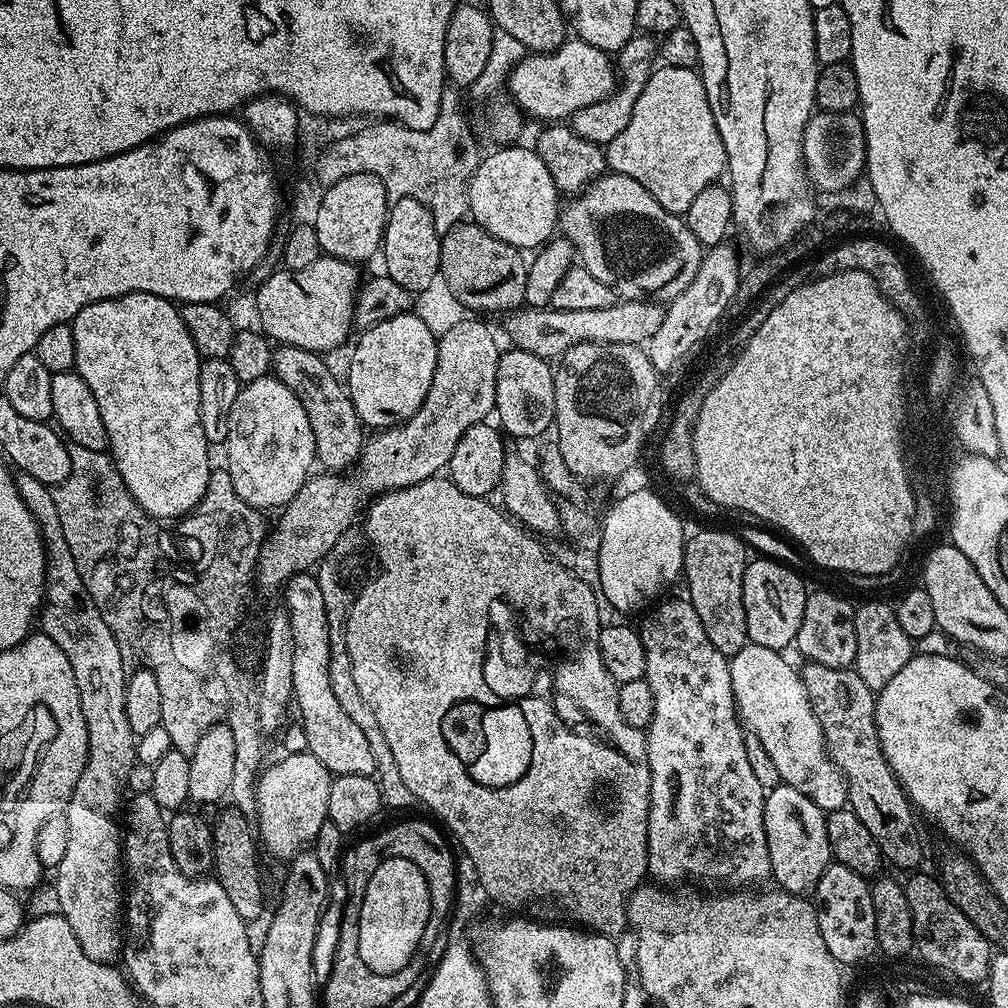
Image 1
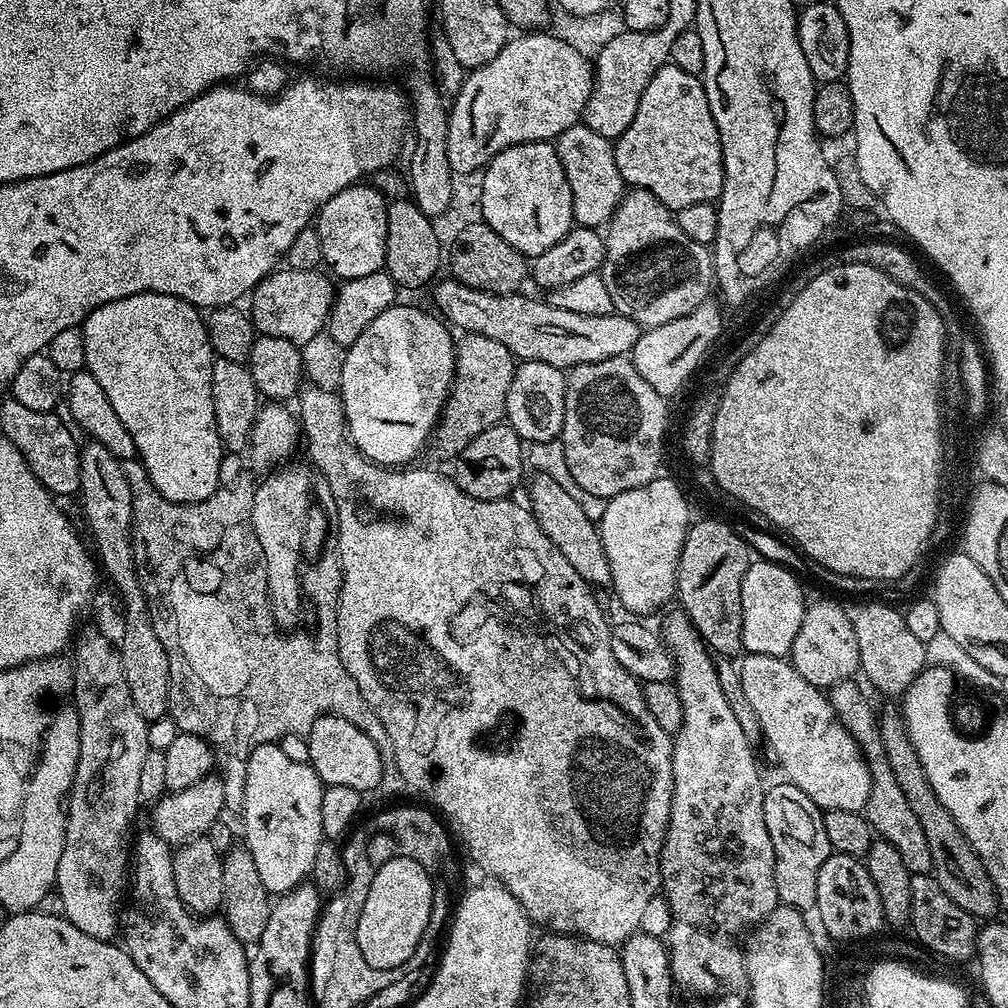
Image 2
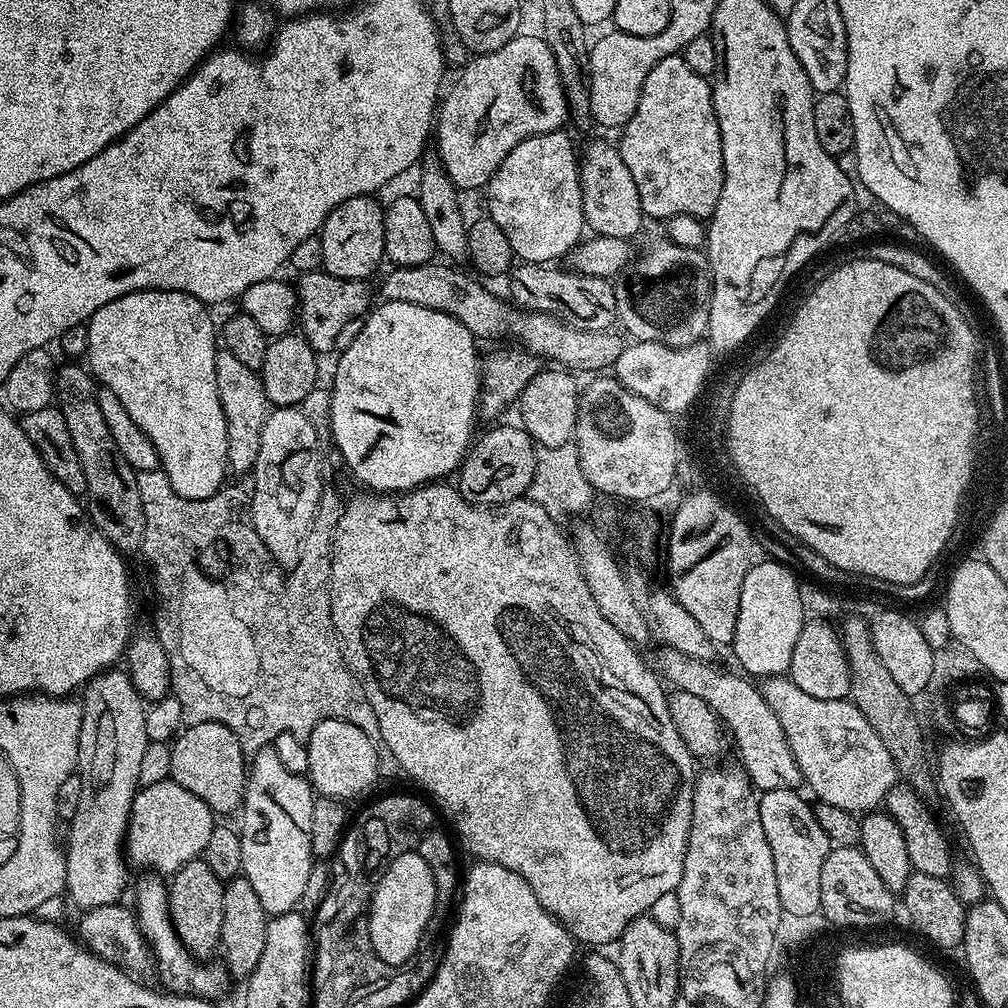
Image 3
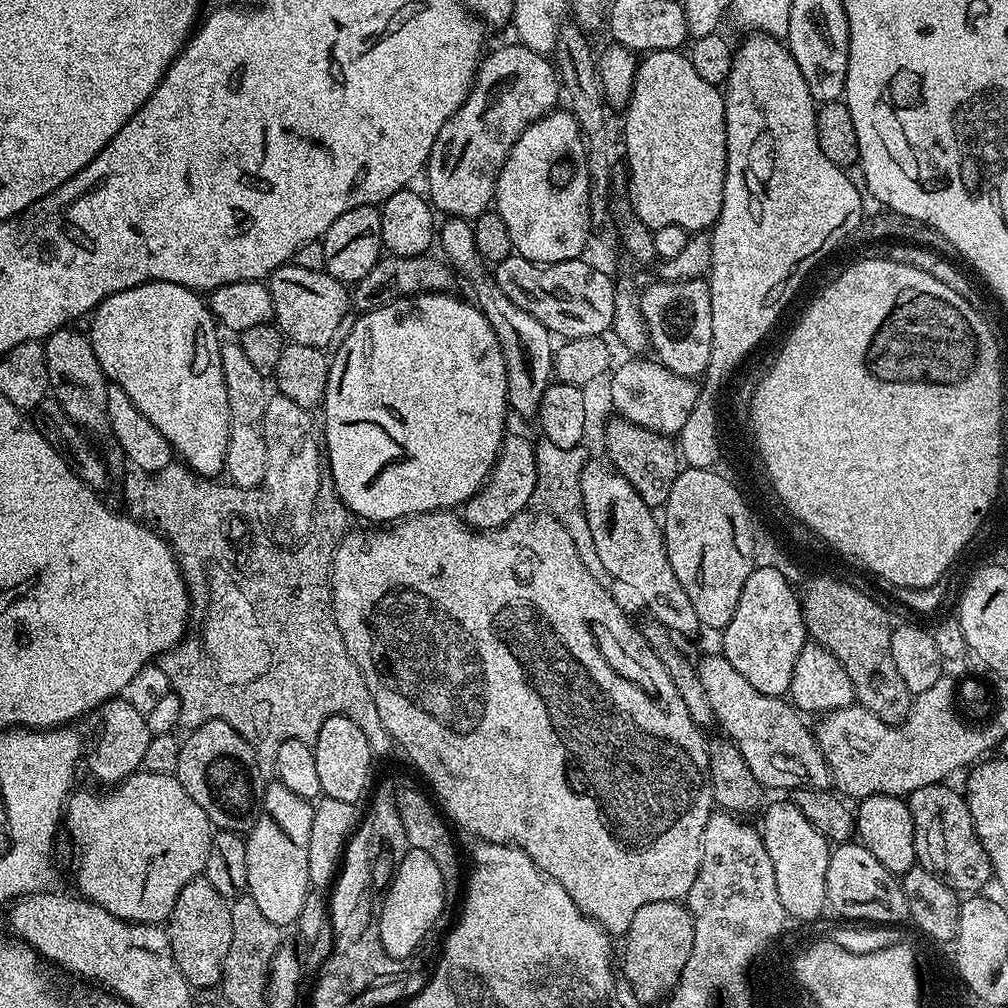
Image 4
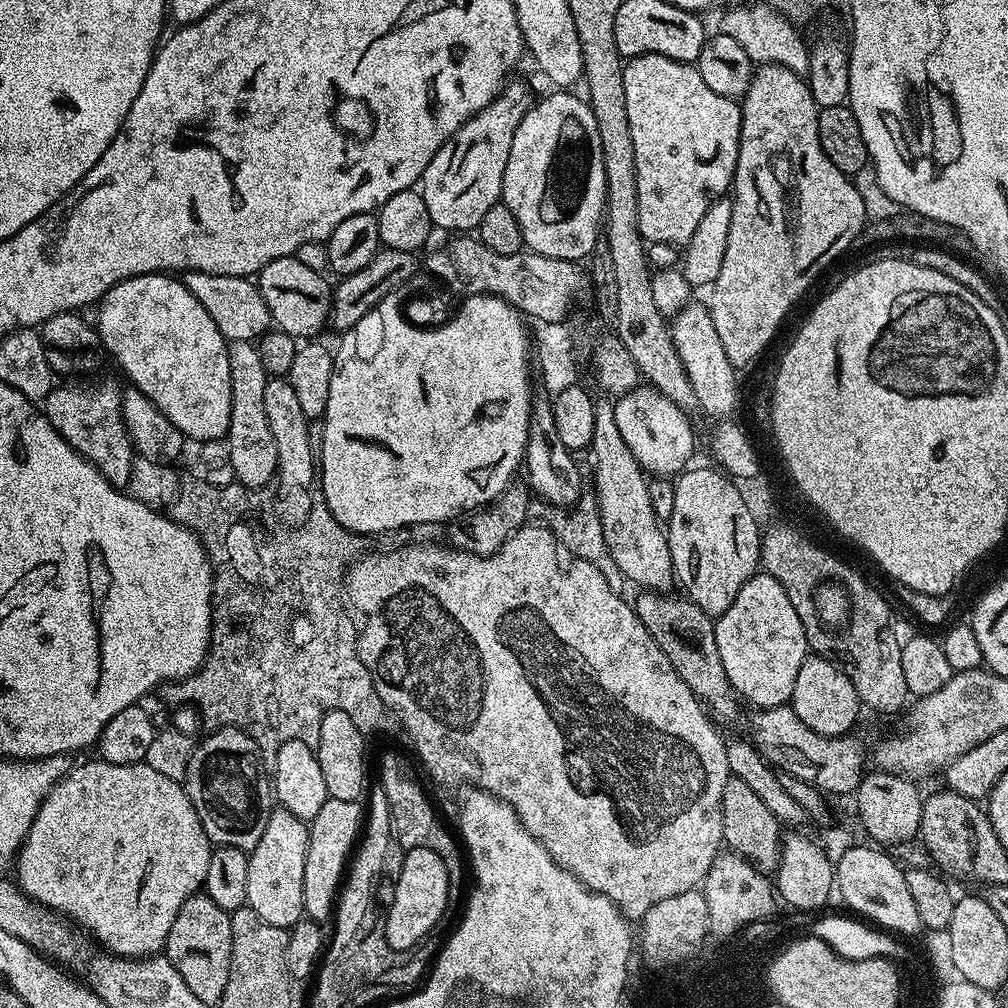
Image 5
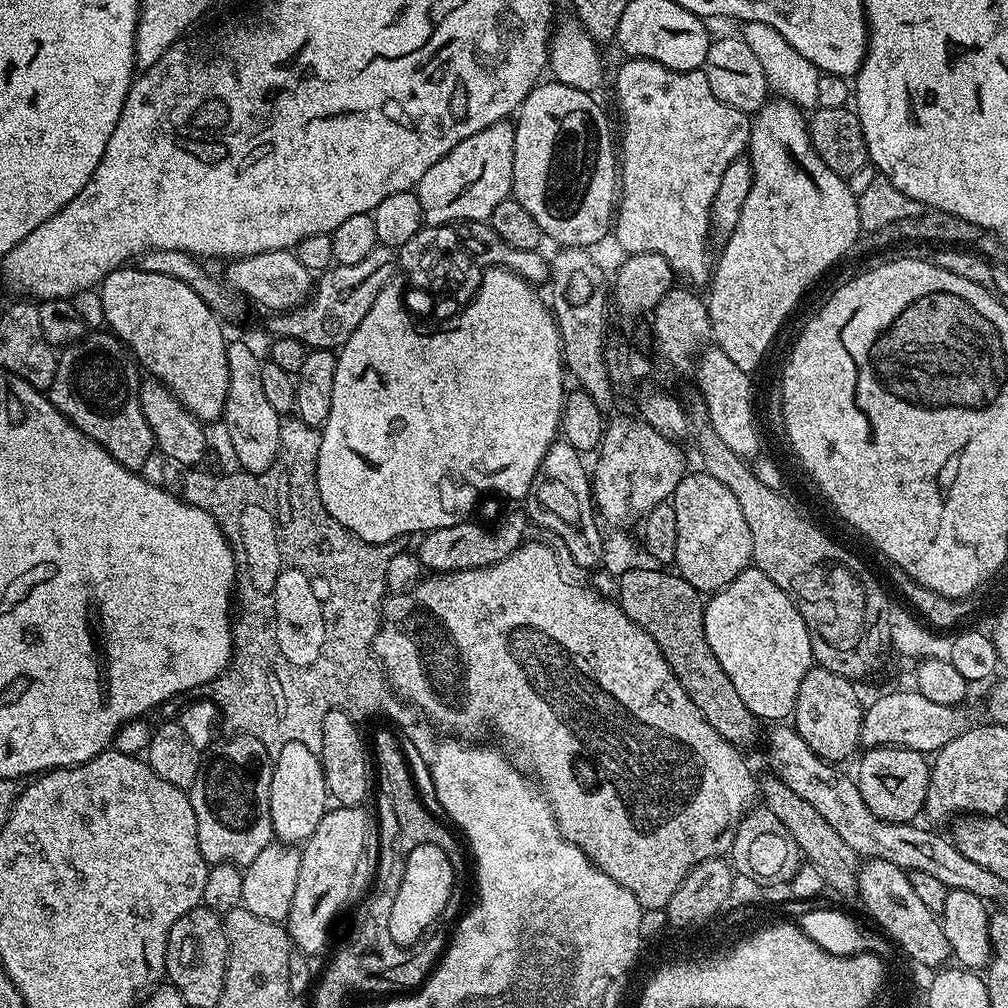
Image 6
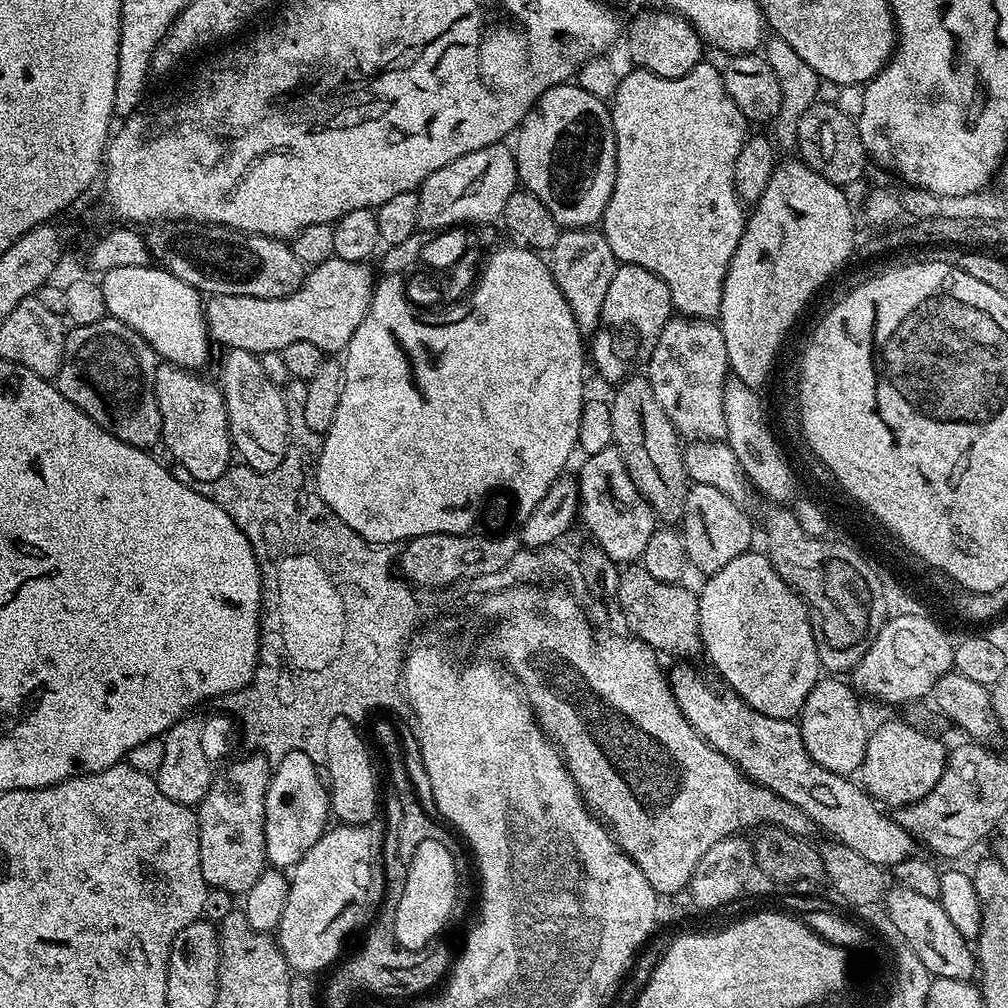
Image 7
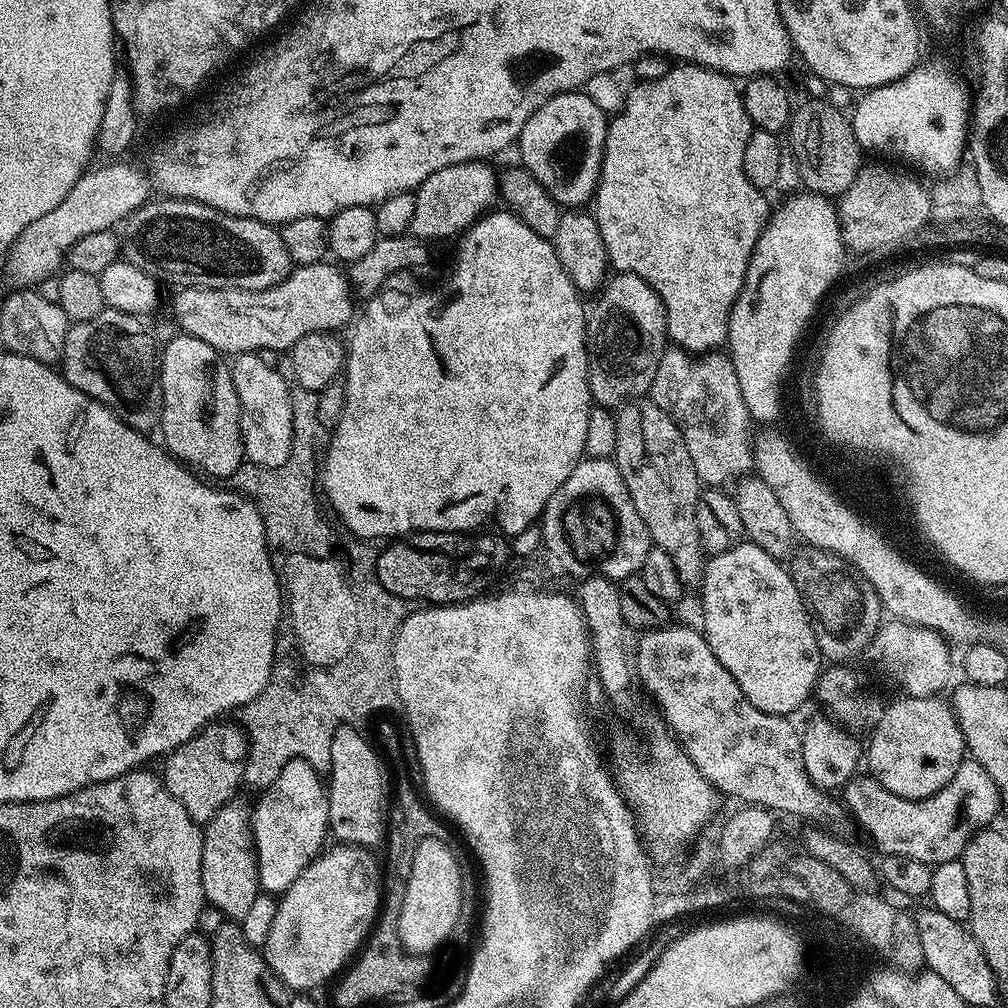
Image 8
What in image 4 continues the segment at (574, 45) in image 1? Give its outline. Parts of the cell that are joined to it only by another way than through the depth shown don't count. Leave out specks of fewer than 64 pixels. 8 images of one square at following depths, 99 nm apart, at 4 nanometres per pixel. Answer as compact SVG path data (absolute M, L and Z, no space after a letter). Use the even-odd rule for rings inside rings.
M511 42L505 48L483 57L472 81L472 89L462 102L459 110L438 130L438 138L426 165L428 176L427 199L437 213L445 212L448 218L475 218L493 203L496 194L498 174L522 130L557 107L561 99L561 83L557 76L555 63L545 53L530 50L519 42Z

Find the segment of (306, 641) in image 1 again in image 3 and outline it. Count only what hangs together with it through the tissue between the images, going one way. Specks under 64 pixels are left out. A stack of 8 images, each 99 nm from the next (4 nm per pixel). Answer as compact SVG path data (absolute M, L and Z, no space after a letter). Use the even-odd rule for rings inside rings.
M323 720L314 726L314 730L307 738L308 746L308 770L307 779L310 781L313 789L320 796L329 796L335 800L351 802L355 796L360 796L363 792L368 792L376 784L376 779L381 779L380 759L376 753L377 744L370 742L358 726L354 726L345 720Z

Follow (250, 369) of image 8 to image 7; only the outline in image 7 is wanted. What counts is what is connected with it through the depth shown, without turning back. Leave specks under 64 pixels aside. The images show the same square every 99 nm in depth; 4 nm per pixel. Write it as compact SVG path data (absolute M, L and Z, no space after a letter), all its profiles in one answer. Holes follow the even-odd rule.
M229 348L223 354L218 387L224 394L235 455L249 468L259 472L274 470L288 452L290 443L288 411L281 385L266 378L266 370L262 370L257 353Z

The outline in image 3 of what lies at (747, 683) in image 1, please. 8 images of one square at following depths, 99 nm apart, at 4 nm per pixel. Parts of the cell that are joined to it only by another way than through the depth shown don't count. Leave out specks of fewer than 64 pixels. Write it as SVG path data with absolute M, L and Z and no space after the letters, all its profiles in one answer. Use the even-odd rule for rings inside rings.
M787 675L765 679L762 691L774 714L778 714L778 722L782 722L786 742L790 742L790 750L804 776L804 784L812 787L817 801L857 814L867 814L879 809L887 801L889 790L895 788L898 783L896 763L894 758L890 758L890 750L882 746L882 738L874 734L874 726L870 726L870 722L859 712L851 699L810 698L810 694L798 690L798 686L794 686L794 682L789 680Z

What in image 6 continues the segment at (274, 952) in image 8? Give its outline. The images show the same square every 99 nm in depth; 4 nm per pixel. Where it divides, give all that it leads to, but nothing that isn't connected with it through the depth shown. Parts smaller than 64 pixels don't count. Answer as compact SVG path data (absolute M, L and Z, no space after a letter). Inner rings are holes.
M332 806L325 811L322 822L318 822L318 830L314 830L314 834L310 834L310 838L305 840L302 847L299 849L300 853L300 865L298 866L298 886L294 886L294 902L290 906L290 914L286 921L286 927L288 929L288 935L292 937L292 943L299 951L305 954L313 954L312 952L320 952L328 944L328 931L332 928L332 923L336 920L336 915L339 914L343 908L351 909L353 905L364 899L369 887L370 880L366 875L356 876L360 872L360 859L364 856L364 847L368 844L368 828L370 832L370 816L364 813L363 807L357 806L354 808L346 808L343 806Z

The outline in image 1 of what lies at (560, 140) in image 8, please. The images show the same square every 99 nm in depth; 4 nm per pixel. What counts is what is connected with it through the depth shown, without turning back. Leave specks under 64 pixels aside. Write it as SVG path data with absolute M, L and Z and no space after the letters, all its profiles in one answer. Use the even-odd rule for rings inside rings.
M518 146L497 147L497 152L490 153L477 168L471 169L466 185L467 211L475 224L494 238L521 250L536 250L553 239L557 231L558 217L562 211L562 193L550 176L550 170L546 170L546 162L542 162L542 158L536 153L535 147L516 147Z

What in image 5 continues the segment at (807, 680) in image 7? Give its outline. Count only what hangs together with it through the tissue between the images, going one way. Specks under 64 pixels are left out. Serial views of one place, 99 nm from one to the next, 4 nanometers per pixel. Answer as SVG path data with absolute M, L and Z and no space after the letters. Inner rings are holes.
M767 574L751 576L738 590L738 598L715 621L718 655L726 676L740 698L749 700L753 709L783 708L794 694L798 670L810 654L798 610L790 606L786 590Z

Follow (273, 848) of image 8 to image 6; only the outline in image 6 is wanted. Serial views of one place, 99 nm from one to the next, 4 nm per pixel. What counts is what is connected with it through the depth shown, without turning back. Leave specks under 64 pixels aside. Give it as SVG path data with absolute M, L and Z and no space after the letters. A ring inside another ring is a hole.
M286 742L286 746L282 746L282 750L275 753L270 782L270 818L275 839L289 846L303 845L310 838L310 834L318 830L318 822L322 822L329 804L328 779L324 777L324 765L321 764L319 755L306 750L302 742Z

